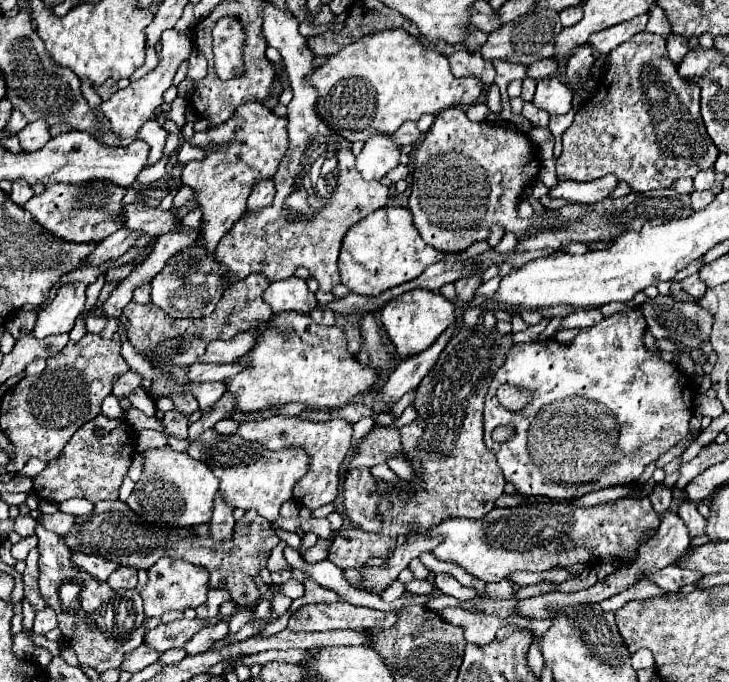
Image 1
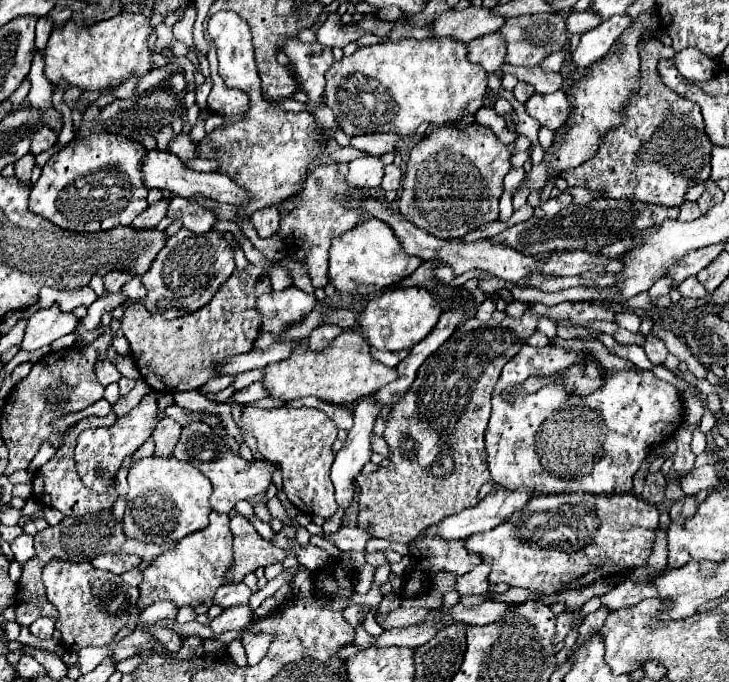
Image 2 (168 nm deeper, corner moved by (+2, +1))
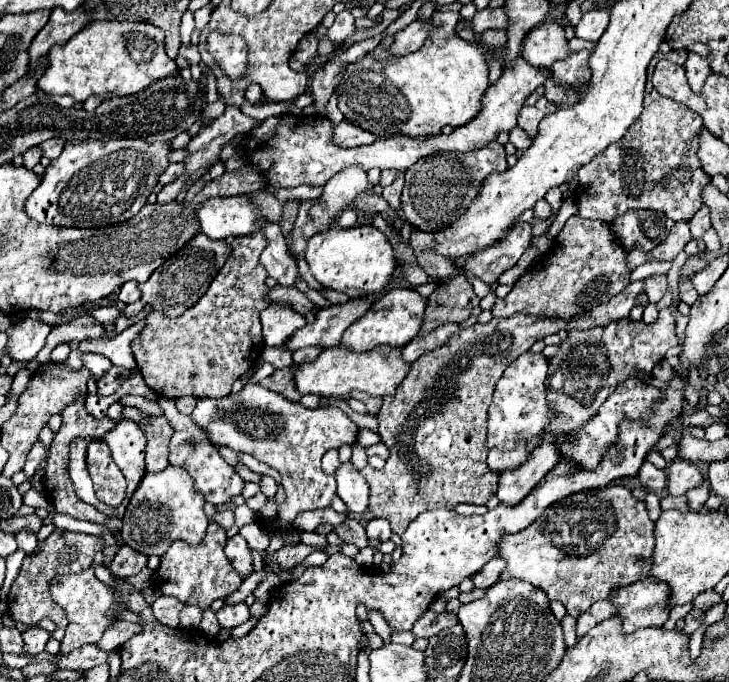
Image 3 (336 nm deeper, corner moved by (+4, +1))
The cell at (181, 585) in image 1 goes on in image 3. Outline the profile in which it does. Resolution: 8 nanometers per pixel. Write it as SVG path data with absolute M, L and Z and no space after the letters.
M210 523L206 537L202 539L200 545L186 545L184 541L176 541L170 545L170 549L162 555L162 563L158 567L156 583L164 595L174 595L182 603L196 605L200 609L208 609L212 601L224 599L230 593L234 593L242 579L236 573L236 569L230 565L230 561L224 555L224 545L228 537L224 535L224 529Z

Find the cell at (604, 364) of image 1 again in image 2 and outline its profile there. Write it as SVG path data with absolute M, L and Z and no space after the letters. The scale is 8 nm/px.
M552 343L546 347L522 345L518 355L504 365L492 393L492 415L486 429L488 469L494 483L534 495L630 493L632 477L650 449L676 435L684 423L682 397L672 383L654 377L652 371L606 371L604 385L588 395L574 395L552 381L532 395L516 389L512 403L502 399L506 389L514 389L530 375L552 377L572 365L584 365L586 353L586 349L562 349Z

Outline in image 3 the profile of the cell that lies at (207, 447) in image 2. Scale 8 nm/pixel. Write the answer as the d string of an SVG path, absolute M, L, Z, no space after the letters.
M158 399L158 405L164 411L164 417L174 425L174 435L172 435L172 441L170 441L170 457L168 457L170 465L184 467L190 473L190 477L194 479L194 489L198 493L202 493L204 501L208 501L212 505L222 505L228 499L240 495L242 487L244 487L244 481L222 459L222 455L218 453L218 449L214 445L212 447L208 445L206 437L202 437L202 431L194 425L194 421L190 421L188 415L178 413L174 401L170 401L170 399Z

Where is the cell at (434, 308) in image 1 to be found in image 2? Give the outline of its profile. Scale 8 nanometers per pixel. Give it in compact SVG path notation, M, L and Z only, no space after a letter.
M408 287L408 289L380 293L374 299L370 299L366 309L358 317L358 325L362 327L372 347L382 351L402 351L402 349L412 349L416 343L420 343L434 329L440 315L442 307L436 295L432 295L424 287Z

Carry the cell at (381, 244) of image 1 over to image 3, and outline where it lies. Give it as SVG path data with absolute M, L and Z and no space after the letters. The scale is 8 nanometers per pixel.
M360 225L350 229L330 227L314 235L306 247L306 261L310 273L322 287L330 287L334 291L342 291L348 297L374 297L378 295L390 281L390 275L396 267L394 249L388 243L386 235L372 227Z

